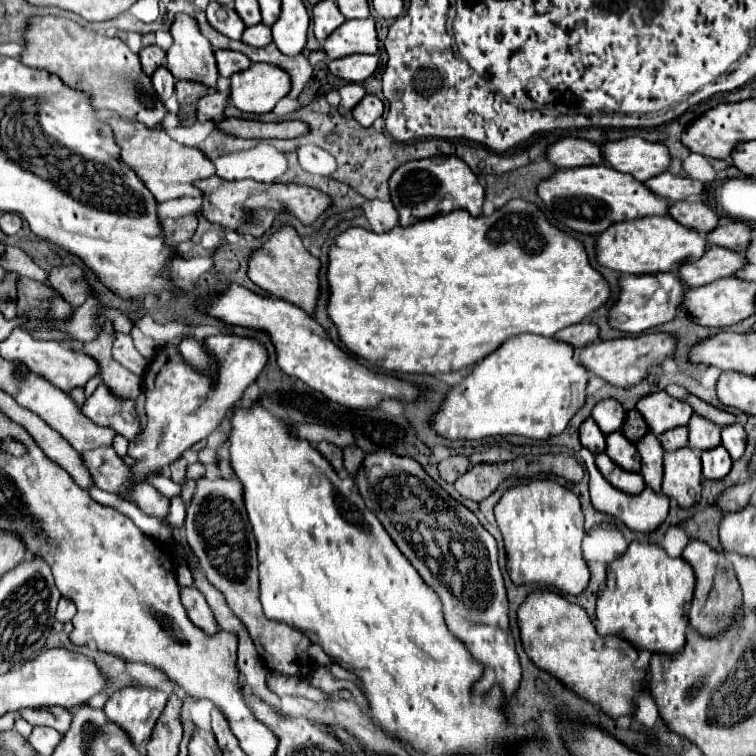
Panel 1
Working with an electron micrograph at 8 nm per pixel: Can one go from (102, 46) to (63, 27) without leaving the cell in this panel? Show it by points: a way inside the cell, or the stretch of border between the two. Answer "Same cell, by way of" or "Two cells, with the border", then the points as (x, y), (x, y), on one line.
Same cell, by way of (78, 48)

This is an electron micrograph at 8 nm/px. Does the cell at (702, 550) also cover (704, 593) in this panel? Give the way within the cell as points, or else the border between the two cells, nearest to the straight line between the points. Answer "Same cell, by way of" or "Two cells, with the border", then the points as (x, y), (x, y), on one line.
Same cell, by way of (709, 571)

